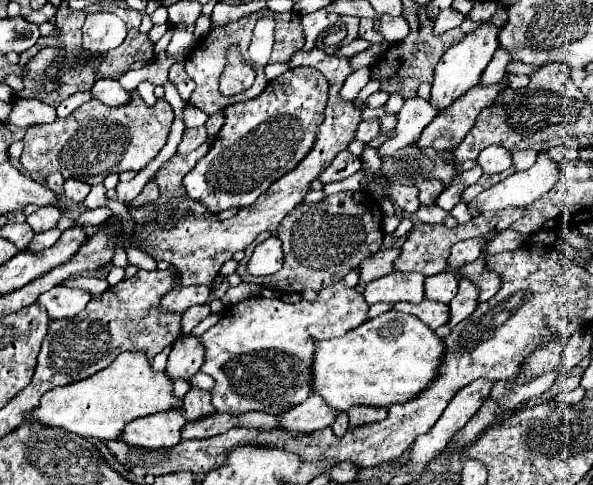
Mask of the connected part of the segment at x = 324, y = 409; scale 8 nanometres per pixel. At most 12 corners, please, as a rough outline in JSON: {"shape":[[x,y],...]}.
{"shape":[[311,394],[277,418],[285,430],[315,432],[331,426],[335,412]]}

